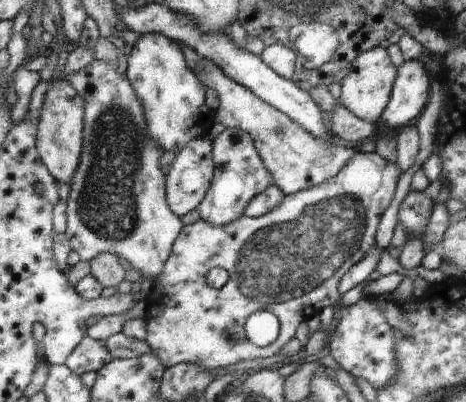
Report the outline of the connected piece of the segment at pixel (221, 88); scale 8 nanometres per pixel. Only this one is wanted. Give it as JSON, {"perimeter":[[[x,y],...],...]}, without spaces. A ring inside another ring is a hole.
{"perimeter":[[[199,57],[197,61],[197,77],[205,87],[214,89],[221,102],[220,108],[213,113],[213,119],[225,123],[227,127],[239,127],[251,133],[251,139],[265,163],[265,169],[273,175],[273,184],[285,195],[298,193],[303,189],[311,189],[315,185],[325,183],[341,171],[341,169],[356,155],[349,147],[323,143],[309,135],[303,127],[291,121],[285,113],[277,111],[254,95],[247,87],[229,79],[217,65],[209,59]]]}

